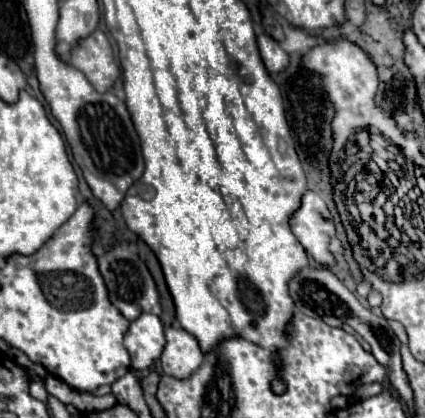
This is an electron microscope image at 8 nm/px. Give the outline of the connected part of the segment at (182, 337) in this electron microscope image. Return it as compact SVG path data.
M182 327L166 329L166 345L160 357L162 371L172 377L188 377L202 363L202 349L194 335Z

